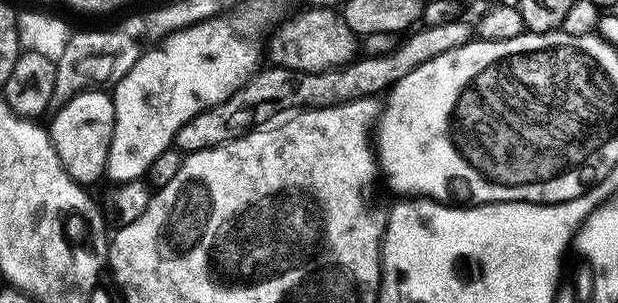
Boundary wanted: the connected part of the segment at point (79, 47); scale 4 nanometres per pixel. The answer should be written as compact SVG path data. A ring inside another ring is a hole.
M124 30L117 32L81 32L73 36L65 44L61 57L56 57L55 90L53 91L52 107L58 109L80 92L101 90L106 86L116 85L124 78L127 70L135 66L141 57L142 45L131 39Z

